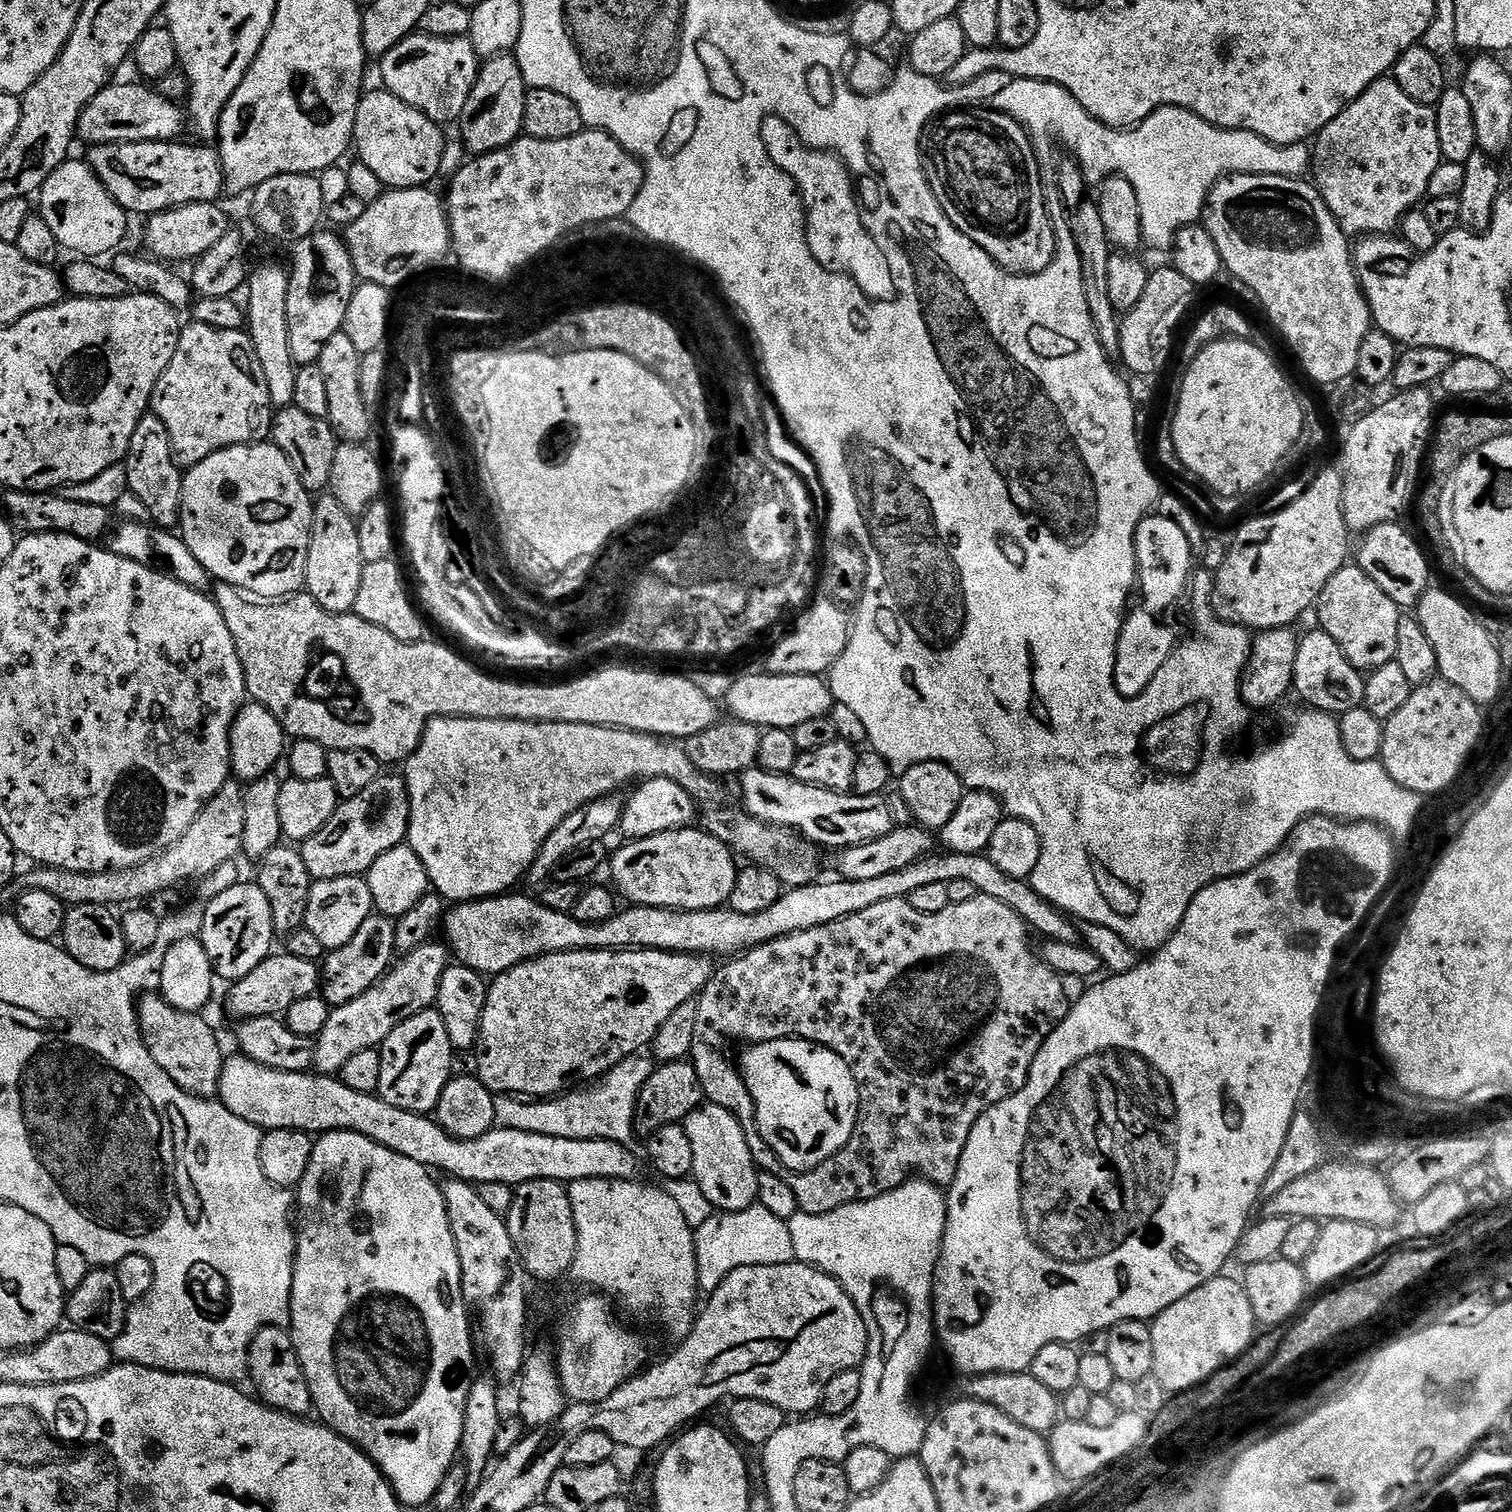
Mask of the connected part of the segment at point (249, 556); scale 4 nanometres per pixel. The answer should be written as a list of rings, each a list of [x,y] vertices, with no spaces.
[[[260,443],[229,444],[227,448],[219,448],[216,452],[197,460],[195,464],[191,465],[183,473],[178,528],[182,533],[184,545],[194,555],[194,558],[201,562],[202,566],[208,571],[209,577],[241,590],[253,588],[256,592],[268,592],[273,588],[274,591],[280,592],[283,588],[289,588],[289,593],[295,594],[301,591],[302,585],[306,580],[306,561],[308,559],[308,547],[310,546],[310,534],[312,533],[314,500],[313,497],[308,497],[311,496],[309,489],[305,488],[300,480],[300,475],[297,474],[296,468],[292,464],[292,459],[276,443]]]

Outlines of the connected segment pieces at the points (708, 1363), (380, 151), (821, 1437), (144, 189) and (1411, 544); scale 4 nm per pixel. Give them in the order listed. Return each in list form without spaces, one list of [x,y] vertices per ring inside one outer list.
[[[795,1262],[754,1268],[749,1276],[752,1276],[749,1280],[740,1276],[736,1281],[725,1282],[711,1293],[709,1300],[712,1301],[705,1306],[704,1313],[702,1308],[695,1317],[692,1332],[673,1351],[676,1353],[661,1364],[653,1363],[652,1376],[636,1384],[636,1392],[632,1392],[632,1408],[628,1408],[628,1412],[624,1412],[624,1400],[616,1396],[616,1400],[596,1416],[600,1430],[612,1428],[609,1437],[616,1445],[637,1447],[644,1453],[650,1448],[659,1449],[692,1422],[687,1420],[702,1415],[719,1400],[729,1398],[761,1400],[778,1406],[786,1414],[812,1414],[821,1407],[826,1386],[836,1375],[859,1369],[865,1363],[869,1355],[869,1321],[847,1288],[832,1273],[812,1262]]]
[[[365,91],[354,114],[354,148],[360,151],[359,163],[370,166],[389,189],[427,185],[440,168],[444,140],[433,121],[419,107],[400,100],[393,92]]]
[[[823,1414],[815,1415],[812,1419],[800,1418],[797,1419],[800,1420],[798,1422],[785,1423],[783,1428],[774,1434],[773,1438],[768,1439],[762,1446],[762,1472],[764,1474],[764,1484],[767,1488],[765,1488],[765,1491],[770,1498],[772,1506],[792,1508],[792,1502],[778,1502],[778,1494],[782,1490],[786,1490],[788,1486],[794,1486],[802,1465],[811,1460],[840,1464],[846,1459],[846,1451],[844,1451],[846,1444],[844,1442],[826,1440],[826,1433],[831,1433],[836,1428],[835,1421]]]
[[[151,138],[137,144],[103,142],[91,149],[90,163],[125,213],[151,214],[186,204],[215,201],[220,188],[222,192],[225,187],[219,151],[215,147],[199,148],[196,144],[180,143]]]
[[[1395,520],[1382,522],[1365,531],[1359,538],[1360,549],[1356,552],[1355,567],[1360,568],[1401,608],[1415,607],[1430,586],[1428,560],[1416,540]]]

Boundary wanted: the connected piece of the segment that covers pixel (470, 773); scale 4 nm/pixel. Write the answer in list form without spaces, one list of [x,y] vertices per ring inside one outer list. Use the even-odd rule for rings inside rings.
[[[442,716],[438,720],[431,720],[420,739],[420,745],[406,761],[406,779],[408,793],[412,799],[412,817],[408,827],[407,845],[414,849],[418,858],[428,868],[428,879],[431,887],[436,888],[451,902],[467,902],[477,898],[491,898],[497,894],[504,894],[520,875],[522,877],[534,864],[543,848],[543,844],[568,815],[574,814],[585,804],[591,803],[588,796],[595,796],[596,792],[603,792],[605,797],[613,794],[608,790],[612,784],[619,784],[624,776],[632,776],[636,768],[640,768],[640,740],[636,736],[624,736],[624,732],[604,732],[599,724],[571,724],[562,721],[530,721],[521,720],[466,720],[459,716]]]

